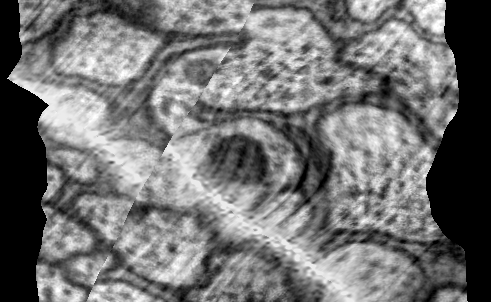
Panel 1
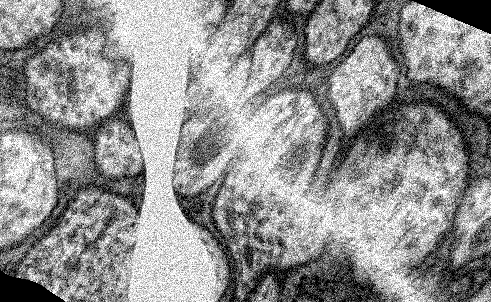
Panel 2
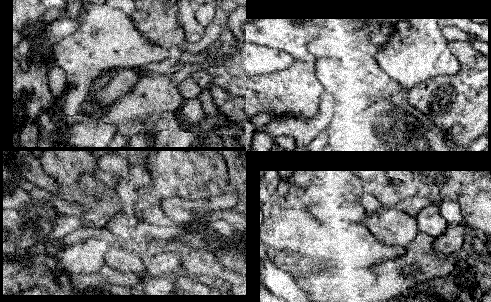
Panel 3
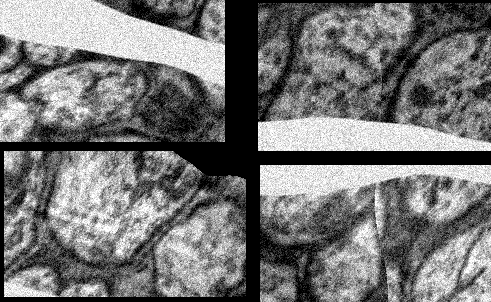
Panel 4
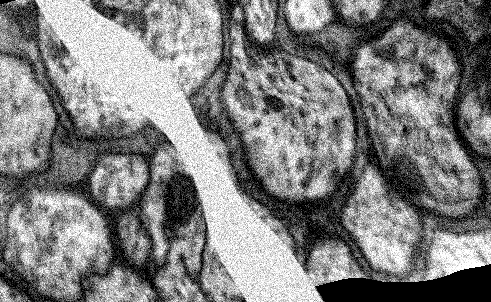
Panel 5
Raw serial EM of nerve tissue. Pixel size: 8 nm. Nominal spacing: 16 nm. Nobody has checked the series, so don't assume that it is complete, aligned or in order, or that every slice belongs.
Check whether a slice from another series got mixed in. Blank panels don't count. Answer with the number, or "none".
3

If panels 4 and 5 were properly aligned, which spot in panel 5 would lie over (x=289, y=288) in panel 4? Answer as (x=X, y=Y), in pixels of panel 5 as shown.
(x=438, y=252)

